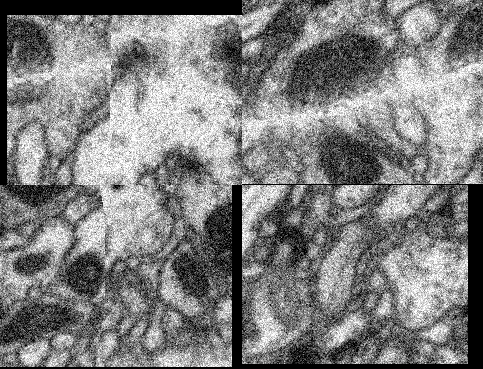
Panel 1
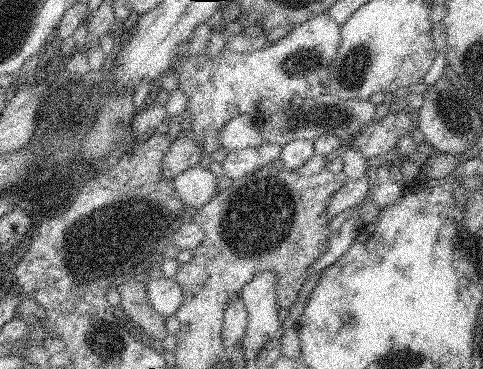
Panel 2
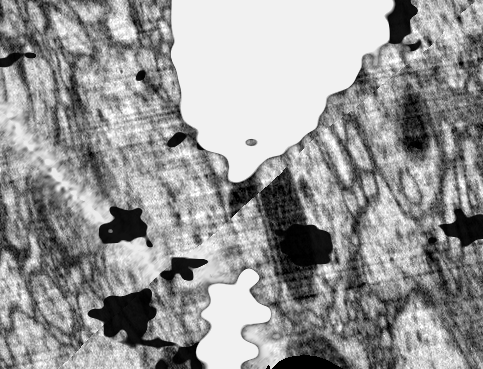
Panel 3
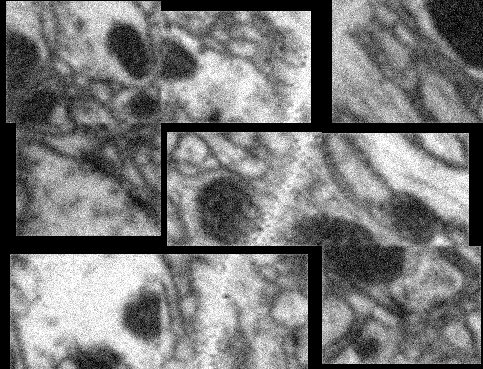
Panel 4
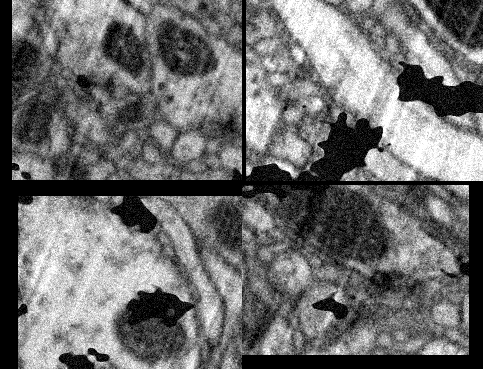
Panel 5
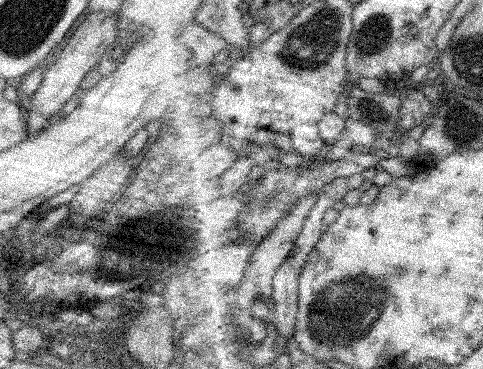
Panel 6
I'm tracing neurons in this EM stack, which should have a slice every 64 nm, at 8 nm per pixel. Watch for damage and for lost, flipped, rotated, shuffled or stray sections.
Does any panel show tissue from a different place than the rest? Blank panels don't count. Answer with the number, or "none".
3

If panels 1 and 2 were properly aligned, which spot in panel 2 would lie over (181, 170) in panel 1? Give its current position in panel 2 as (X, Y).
(406, 356)

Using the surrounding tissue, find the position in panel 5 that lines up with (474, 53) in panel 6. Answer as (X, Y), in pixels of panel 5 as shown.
(17, 59)

